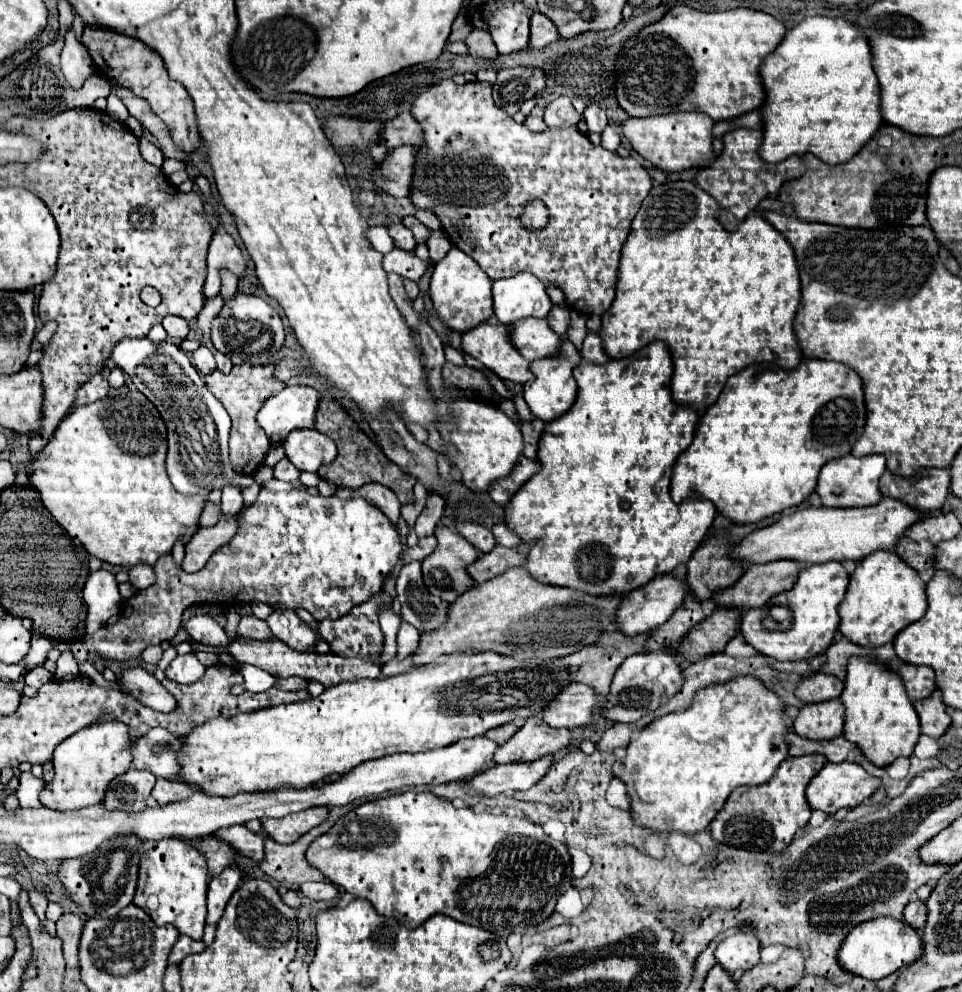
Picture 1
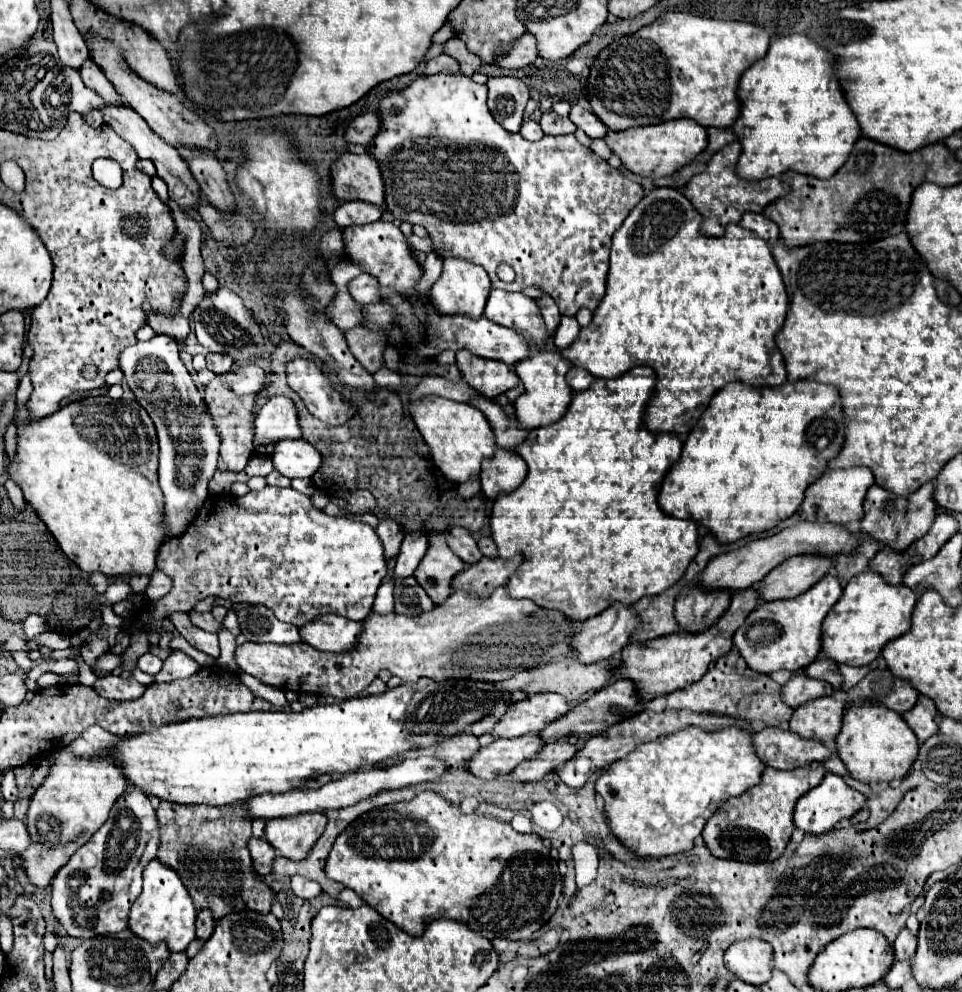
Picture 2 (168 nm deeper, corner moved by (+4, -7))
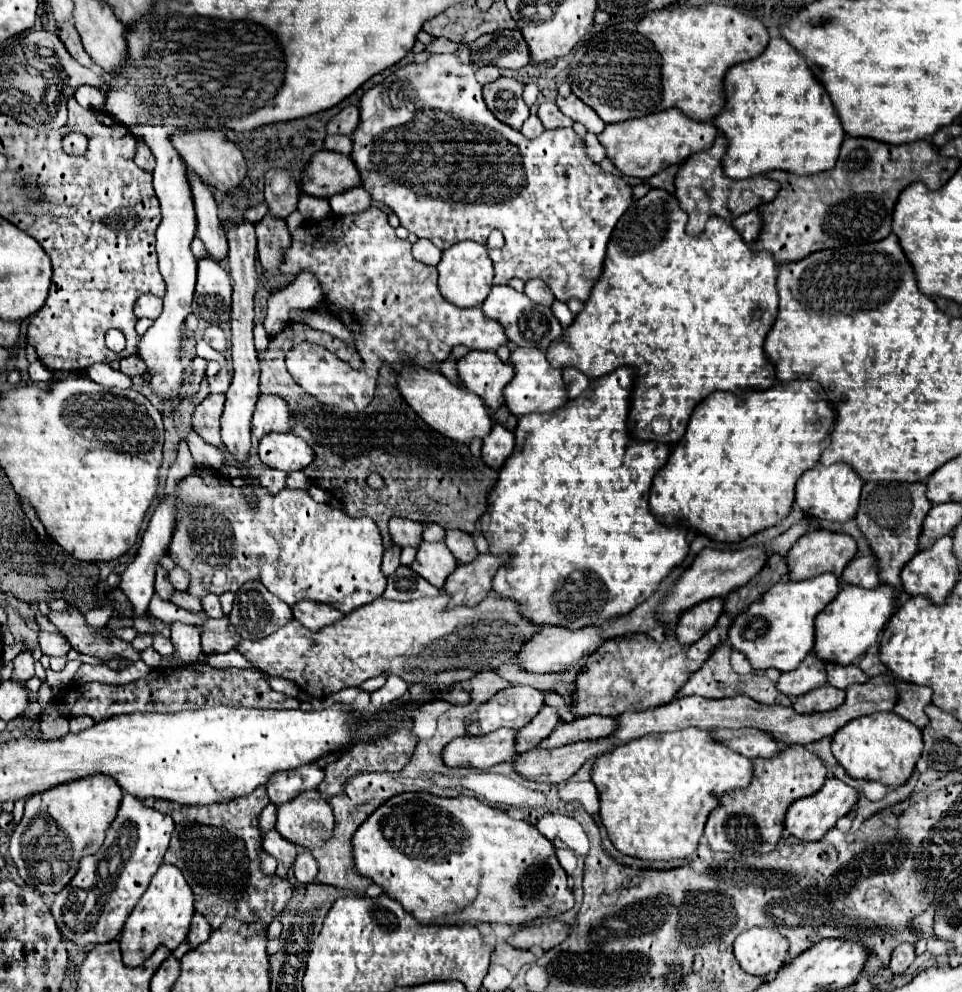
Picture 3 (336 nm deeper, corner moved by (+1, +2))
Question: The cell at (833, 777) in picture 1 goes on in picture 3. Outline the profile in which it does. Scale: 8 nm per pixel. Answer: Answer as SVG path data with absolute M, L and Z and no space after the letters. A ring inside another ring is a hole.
M828 777L824 787L818 793L798 799L790 805L790 809L786 813L786 829L802 841L818 841L820 837L824 837L824 833L828 829L832 829L836 825L836 821L840 817L844 817L856 805L856 801L858 801L858 791L854 787L846 785L844 781L840 781L836 777Z

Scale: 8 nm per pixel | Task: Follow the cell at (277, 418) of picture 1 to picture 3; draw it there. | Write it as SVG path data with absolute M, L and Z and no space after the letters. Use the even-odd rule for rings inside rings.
M260 395L254 417L252 417L252 433L262 439L264 435L278 431L288 433L290 431L290 405L278 397L278 395Z

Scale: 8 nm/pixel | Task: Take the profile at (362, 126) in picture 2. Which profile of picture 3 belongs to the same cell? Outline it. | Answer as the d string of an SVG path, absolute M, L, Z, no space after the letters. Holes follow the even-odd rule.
M350 105L342 109L336 117L330 119L326 125L328 133L340 133L340 135L352 135L360 123L360 109L356 105Z

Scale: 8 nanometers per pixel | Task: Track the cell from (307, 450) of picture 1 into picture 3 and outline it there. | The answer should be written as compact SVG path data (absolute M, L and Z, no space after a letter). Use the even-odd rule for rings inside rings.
M268 433L268 437L260 441L258 455L264 465L286 473L304 469L314 459L312 447L294 433Z

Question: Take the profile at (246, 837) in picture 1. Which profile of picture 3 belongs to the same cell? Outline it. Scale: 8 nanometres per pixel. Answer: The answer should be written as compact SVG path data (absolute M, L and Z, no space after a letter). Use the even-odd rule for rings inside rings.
M274 829L264 835L262 847L264 847L264 851L266 851L268 855L272 855L272 857L278 861L276 875L278 875L278 877L286 877L290 865L294 863L296 855L298 855L298 847L292 845L290 841L286 841L284 837L280 837Z

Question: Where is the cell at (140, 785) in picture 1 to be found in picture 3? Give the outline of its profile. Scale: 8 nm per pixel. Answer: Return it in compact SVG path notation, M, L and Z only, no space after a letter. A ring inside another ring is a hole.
M124 793L118 815L108 827L102 847L94 855L82 857L72 881L56 893L50 911L62 935L80 947L116 939L130 911L146 891L152 873L160 867L172 831L172 817L156 811L154 807L146 807L142 799Z

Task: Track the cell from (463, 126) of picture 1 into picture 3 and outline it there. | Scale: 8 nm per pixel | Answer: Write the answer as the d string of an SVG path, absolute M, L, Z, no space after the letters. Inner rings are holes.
M430 55L430 59L426 63L420 63L420 65L418 63L410 63L410 65L402 67L402 69L396 69L382 83L378 83L376 87L368 89L364 93L362 101L360 101L358 129L350 135L350 139L354 143L354 149L352 149L350 157L354 157L356 159L356 167L360 167L364 189L368 189L368 193L372 195L374 201L380 201L380 203L388 205L398 215L402 227L406 227L416 237L430 239L440 251L446 251L454 243L460 243L460 241L466 241L466 239L472 239L476 243L480 243L480 245L486 245L490 231L498 229L504 235L506 245L504 245L504 249L488 249L488 255L490 255L490 259L494 263L494 283L496 285L504 285L514 277L518 277L522 281L542 279L552 289L556 299L562 301L562 303L568 303L572 297L576 297L580 301L588 301L588 297L592 293L592 285L602 275L606 247L608 247L612 229L616 227L616 223L622 217L622 213L634 201L632 185L628 185L618 175L604 173L602 167L598 163L594 163L586 155L586 143L582 141L582 137L576 135L574 129L552 129L552 131L544 131L536 139L528 139L520 131L516 131L510 125L504 125L502 121L498 121L492 115L492 111L486 107L486 103L484 103L482 85L476 81L472 65L462 63L456 55Z

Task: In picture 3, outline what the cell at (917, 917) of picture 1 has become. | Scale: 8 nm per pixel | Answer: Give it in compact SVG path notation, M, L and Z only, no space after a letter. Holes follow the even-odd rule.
M902 943L898 945L894 951L892 951L892 959L890 959L890 971L894 975L906 971L906 967L914 961L916 957L916 951L914 951L914 945L908 945L908 943Z

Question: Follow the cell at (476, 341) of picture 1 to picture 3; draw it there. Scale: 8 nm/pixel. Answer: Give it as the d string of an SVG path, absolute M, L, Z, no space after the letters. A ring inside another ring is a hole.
M470 351L458 361L458 373L462 385L484 399L490 409L498 409L504 401L504 387L512 381L514 369L500 361L496 353Z

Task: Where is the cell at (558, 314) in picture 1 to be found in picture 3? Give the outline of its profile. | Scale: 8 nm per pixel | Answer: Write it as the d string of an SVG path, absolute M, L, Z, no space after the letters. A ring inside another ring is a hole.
M540 279L528 281L526 287L524 287L524 293L526 293L534 303L544 305L544 307L550 307L550 305L556 301L556 297L554 297L554 293L550 291L550 287L548 287L544 281L540 281Z

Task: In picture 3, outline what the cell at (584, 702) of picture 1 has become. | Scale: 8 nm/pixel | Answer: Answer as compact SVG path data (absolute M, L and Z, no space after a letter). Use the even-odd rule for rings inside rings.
M522 685L522 687L506 687L502 691L498 691L488 703L480 705L474 715L468 721L468 733L470 735L486 735L492 733L500 727L510 727L510 729L522 729L524 725L528 725L528 721L532 721L540 709L544 707L544 693L530 687L530 685Z

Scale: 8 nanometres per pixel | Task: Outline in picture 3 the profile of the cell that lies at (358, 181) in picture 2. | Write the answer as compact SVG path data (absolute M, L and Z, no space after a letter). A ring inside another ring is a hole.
M320 151L312 157L302 175L302 187L308 195L330 199L354 187L362 187L362 177L350 155Z

